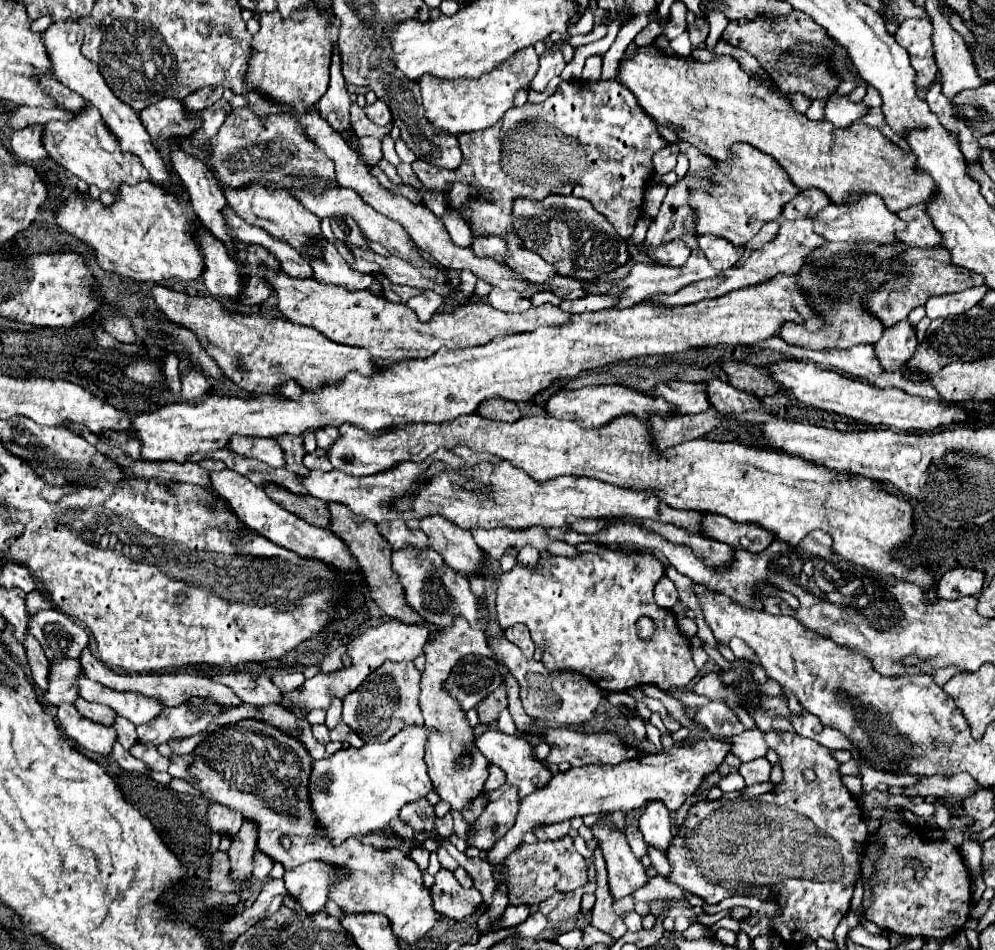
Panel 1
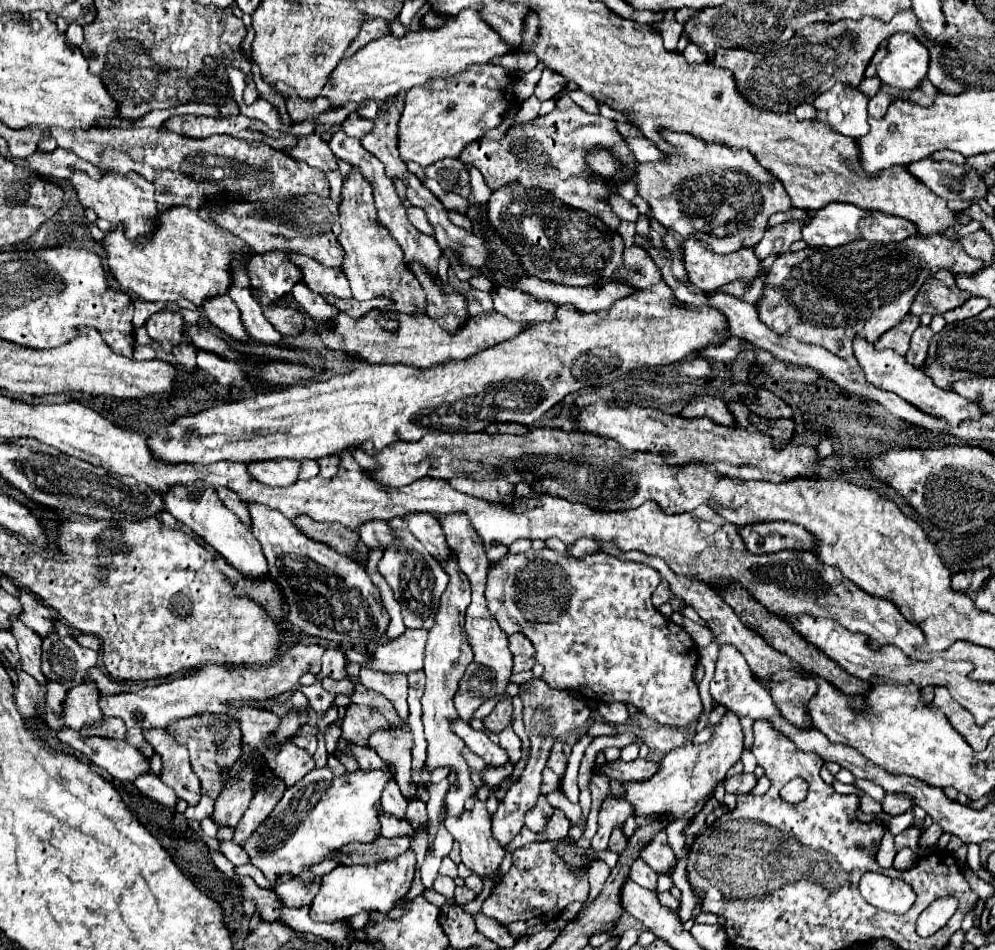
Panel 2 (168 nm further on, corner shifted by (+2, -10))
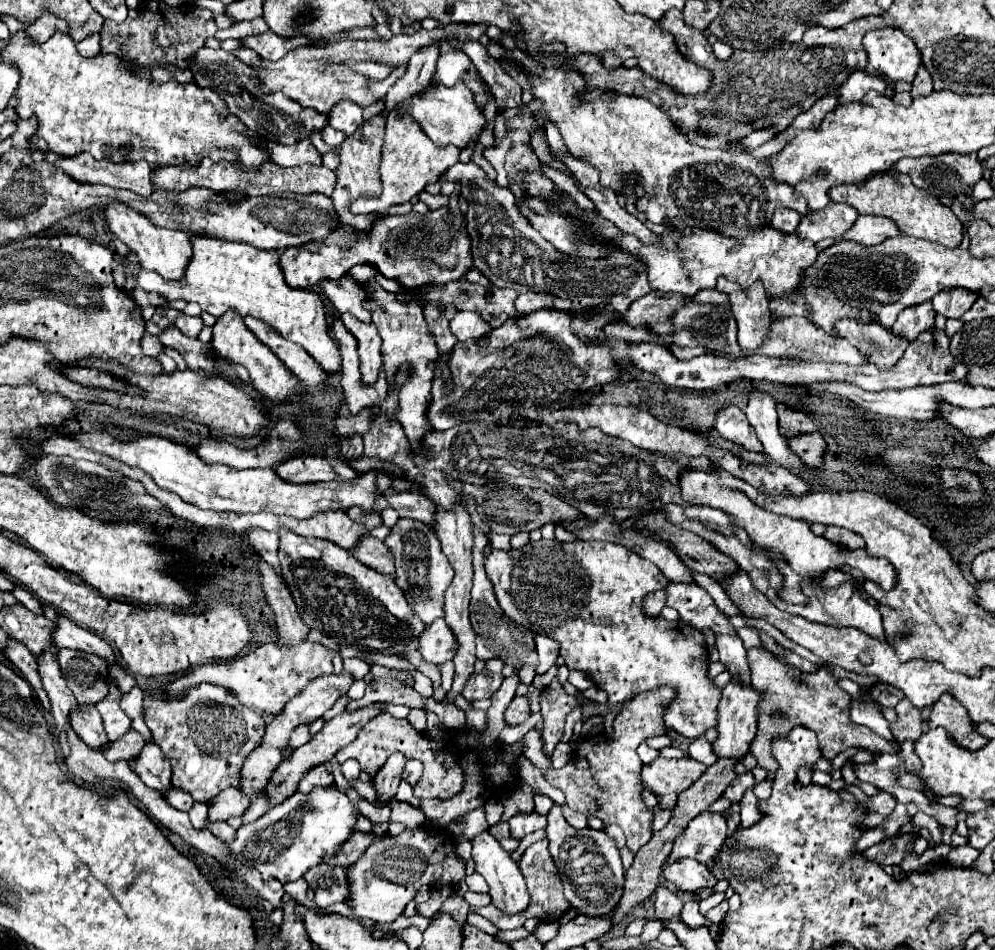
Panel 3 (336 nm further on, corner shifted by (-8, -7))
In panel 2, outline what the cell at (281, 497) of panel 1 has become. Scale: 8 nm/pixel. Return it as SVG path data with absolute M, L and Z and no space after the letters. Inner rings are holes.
M299 515L295 523L297 523L295 527L303 531L309 539L325 543L337 553L359 561L361 565L367 563L369 549L361 543L361 537L357 531L347 531L347 527L343 527L341 523L319 523L309 519L307 515Z

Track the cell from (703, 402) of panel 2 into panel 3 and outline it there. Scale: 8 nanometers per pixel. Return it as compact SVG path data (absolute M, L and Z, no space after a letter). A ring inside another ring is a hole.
M725 406L719 408L715 414L715 430L721 438L731 440L735 444L741 444L753 452L761 452L761 442L757 440L757 434L753 432L753 426L749 424L747 416L737 406Z

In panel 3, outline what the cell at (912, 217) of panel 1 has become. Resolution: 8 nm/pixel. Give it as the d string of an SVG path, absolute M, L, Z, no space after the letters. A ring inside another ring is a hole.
M859 216L857 222L853 224L853 228L849 230L849 234L845 234L845 240L853 240L859 244L867 244L867 246L875 246L885 242L891 236L901 234L897 222L893 222L891 218L885 216Z

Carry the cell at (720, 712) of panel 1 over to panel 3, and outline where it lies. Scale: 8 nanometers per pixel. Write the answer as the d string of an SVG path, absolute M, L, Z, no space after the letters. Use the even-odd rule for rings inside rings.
M697 738L697 740L694 740L689 746L688 754L692 758L695 758L695 760L701 760L701 763L707 767L711 766L711 764L715 763L718 759L713 753L711 745L705 738Z

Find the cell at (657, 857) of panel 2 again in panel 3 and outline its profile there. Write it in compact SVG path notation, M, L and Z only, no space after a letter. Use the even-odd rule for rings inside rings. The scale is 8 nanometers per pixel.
M681 858L675 862L665 862L661 876L685 892L695 892L703 886L715 886L717 884L713 874L709 874L709 868L705 864L693 860L693 858Z

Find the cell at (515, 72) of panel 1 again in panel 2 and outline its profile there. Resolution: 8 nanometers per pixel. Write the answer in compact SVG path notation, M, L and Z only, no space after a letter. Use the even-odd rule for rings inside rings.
M467 67L463 75L451 79L431 79L427 87L407 91L405 109L397 129L397 149L401 161L415 161L421 167L439 159L459 159L465 145L477 141L487 131L499 127L515 101L515 79L503 67ZM453 103L453 109L449 105Z

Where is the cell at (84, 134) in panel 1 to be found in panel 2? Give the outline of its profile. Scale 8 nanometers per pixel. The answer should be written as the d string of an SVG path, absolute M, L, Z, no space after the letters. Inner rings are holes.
M85 173L71 175L71 185L75 187L79 201L83 207L95 211L99 219L105 219L113 225L123 223L123 231L131 241L139 237L147 237L155 231L159 221L159 211L153 195L153 187L147 179L143 179L143 187L135 185L135 175L119 175L119 173L105 173L101 179L91 179Z

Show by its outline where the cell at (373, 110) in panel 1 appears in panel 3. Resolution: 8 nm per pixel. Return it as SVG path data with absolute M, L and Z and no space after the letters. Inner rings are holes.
M347 100L337 104L337 108L333 108L333 112L329 114L329 124L345 132L347 136L351 136L359 126L363 126L363 122L363 108Z

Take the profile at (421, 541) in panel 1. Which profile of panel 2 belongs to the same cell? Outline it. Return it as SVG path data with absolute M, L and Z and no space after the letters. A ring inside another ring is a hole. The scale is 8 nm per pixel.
M373 520L363 524L358 533L361 537L361 541L369 547L369 549L375 549L375 547L387 547L389 541L393 541L393 533L391 533L391 527L383 520Z

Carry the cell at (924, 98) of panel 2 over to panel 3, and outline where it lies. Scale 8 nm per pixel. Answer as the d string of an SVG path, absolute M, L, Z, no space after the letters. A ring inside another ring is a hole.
M921 66L915 80L913 80L913 90L911 90L911 96L927 96L929 92L933 92L933 82L931 82L931 76L929 72Z

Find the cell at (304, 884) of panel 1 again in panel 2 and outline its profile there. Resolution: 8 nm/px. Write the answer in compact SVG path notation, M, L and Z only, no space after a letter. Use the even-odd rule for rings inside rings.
M407 849L395 859L379 861L377 865L351 865L351 867L337 867L331 873L323 875L323 883L319 887L319 893L311 905L311 919L313 921L345 921L351 919L353 915L367 911L379 911L379 913L389 913L397 901L409 891L413 877L415 877L415 853Z

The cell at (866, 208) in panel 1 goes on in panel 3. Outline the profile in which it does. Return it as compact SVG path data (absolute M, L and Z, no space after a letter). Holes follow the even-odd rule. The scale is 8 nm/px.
M829 202L821 212L803 216L801 226L797 226L797 234L813 242L819 242L823 238L843 238L843 234L853 226L857 218L859 212L853 206Z

